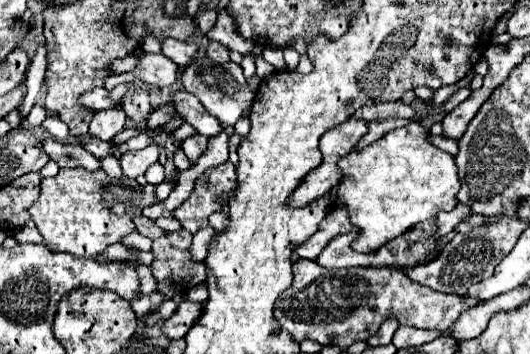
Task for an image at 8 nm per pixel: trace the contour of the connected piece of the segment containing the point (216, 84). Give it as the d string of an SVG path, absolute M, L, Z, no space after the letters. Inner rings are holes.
M207 58L195 60L183 68L181 84L187 92L195 94L203 104L203 108L207 108L207 112L211 112L223 124L235 124L241 118L241 114L251 108L253 96L255 96L247 86L247 78L243 76L241 66L235 62L217 64Z

